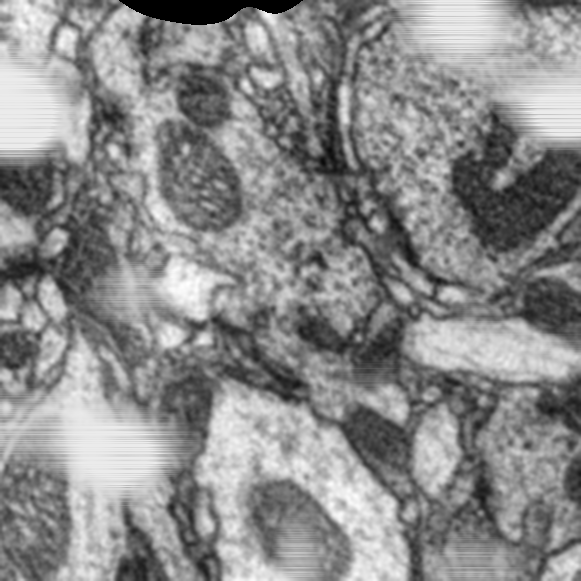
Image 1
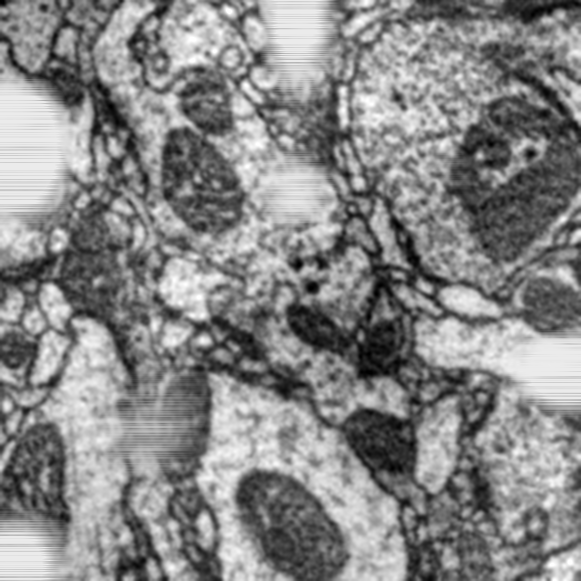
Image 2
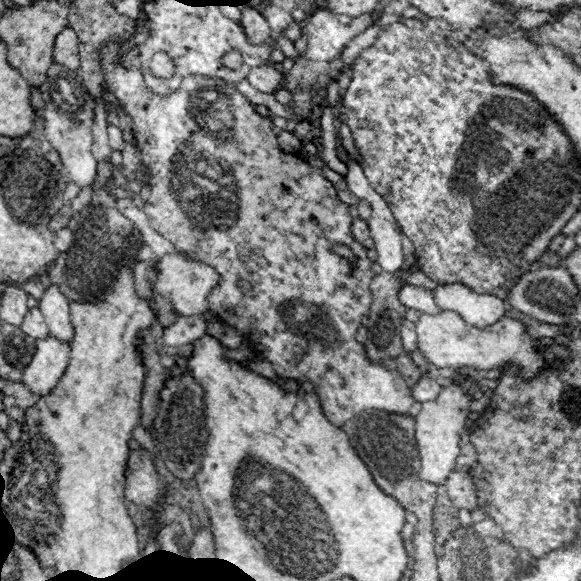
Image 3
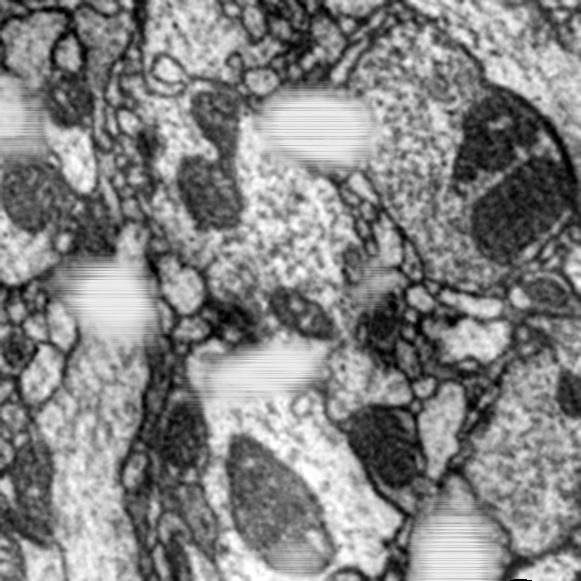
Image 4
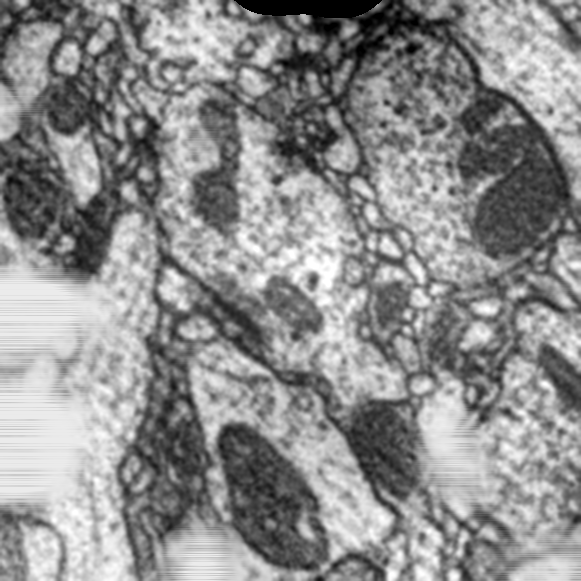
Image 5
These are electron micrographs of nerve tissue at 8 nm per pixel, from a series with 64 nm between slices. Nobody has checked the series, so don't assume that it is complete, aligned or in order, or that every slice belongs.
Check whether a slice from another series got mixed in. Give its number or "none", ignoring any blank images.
none

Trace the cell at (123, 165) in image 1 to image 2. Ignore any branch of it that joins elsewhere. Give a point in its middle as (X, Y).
(117, 150)

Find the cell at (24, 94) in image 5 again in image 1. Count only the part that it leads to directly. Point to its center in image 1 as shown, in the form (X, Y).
(30, 16)

